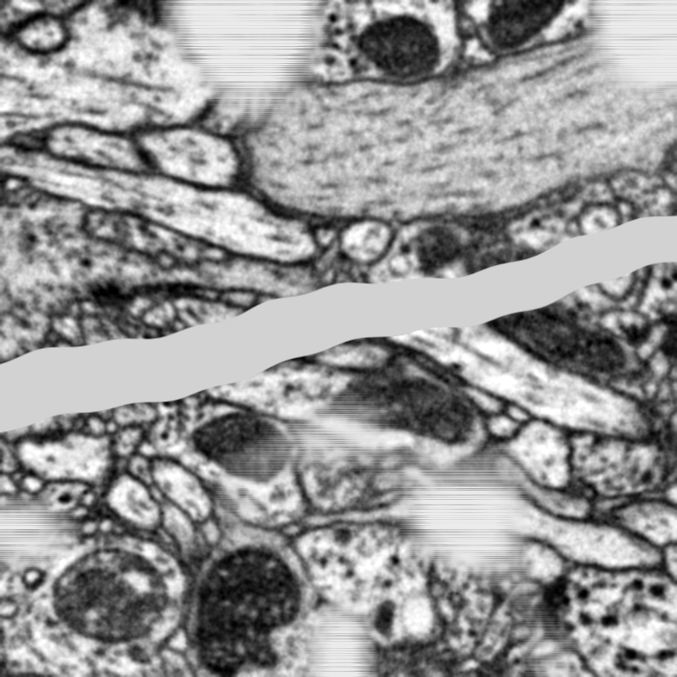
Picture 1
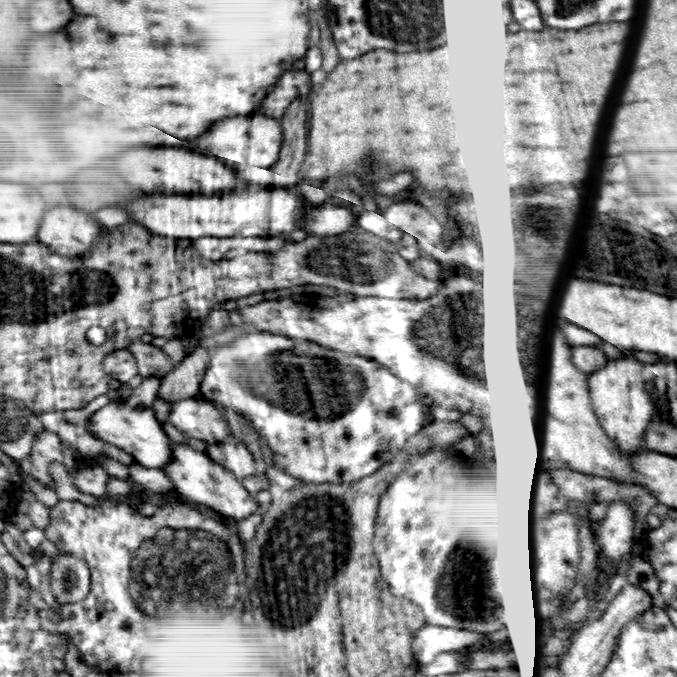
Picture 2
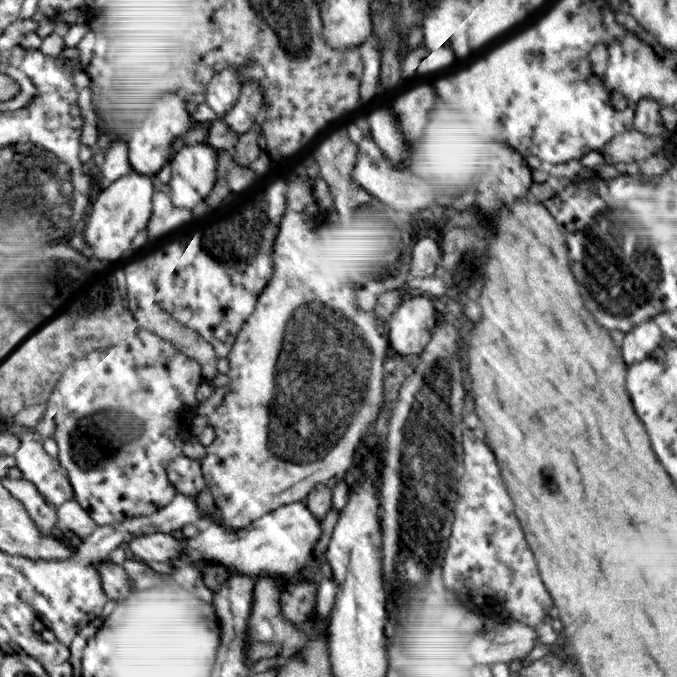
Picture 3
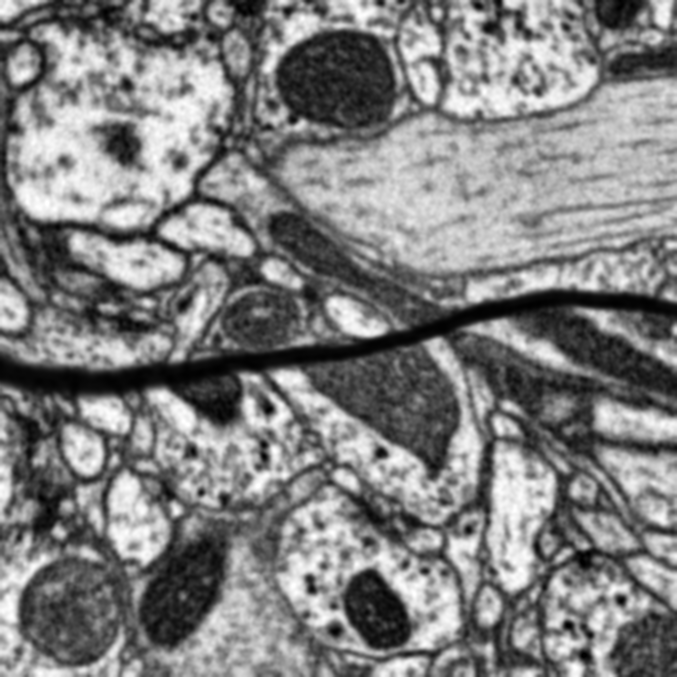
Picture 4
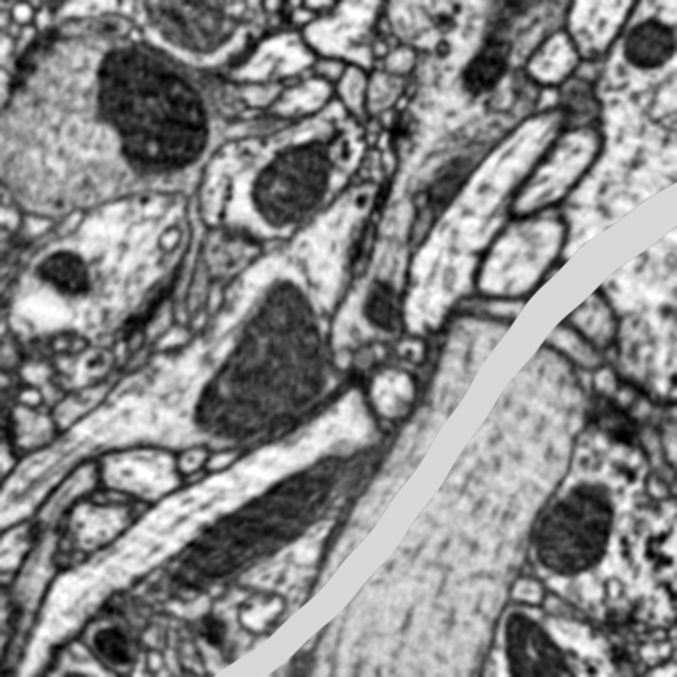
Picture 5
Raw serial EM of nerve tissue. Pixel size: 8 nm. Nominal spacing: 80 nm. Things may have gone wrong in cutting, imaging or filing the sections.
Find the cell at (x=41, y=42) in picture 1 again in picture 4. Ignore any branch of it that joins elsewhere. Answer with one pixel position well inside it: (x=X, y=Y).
(x=25, y=62)

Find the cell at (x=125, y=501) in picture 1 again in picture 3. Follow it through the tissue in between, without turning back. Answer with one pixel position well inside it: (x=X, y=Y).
(x=124, y=209)

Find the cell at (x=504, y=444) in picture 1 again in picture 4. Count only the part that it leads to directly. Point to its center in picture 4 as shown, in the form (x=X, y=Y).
(x=524, y=490)

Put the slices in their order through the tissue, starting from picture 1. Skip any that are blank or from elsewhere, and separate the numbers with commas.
1, 5, 2, 3, 4

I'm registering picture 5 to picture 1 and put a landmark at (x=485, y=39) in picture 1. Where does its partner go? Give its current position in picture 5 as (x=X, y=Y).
(x=531, y=613)

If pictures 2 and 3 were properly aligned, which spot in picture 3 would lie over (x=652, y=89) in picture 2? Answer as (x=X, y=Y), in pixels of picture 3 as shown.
(x=604, y=546)

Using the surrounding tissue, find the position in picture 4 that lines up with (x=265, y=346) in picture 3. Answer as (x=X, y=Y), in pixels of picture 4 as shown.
(x=327, y=409)

